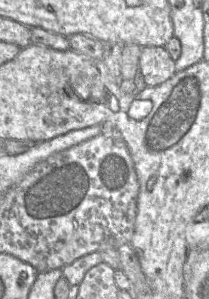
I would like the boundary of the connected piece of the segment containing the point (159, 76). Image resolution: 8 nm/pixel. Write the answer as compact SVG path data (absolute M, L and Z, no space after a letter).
M164 46L143 47L139 59L139 72L148 87L162 84L175 73L175 61Z

